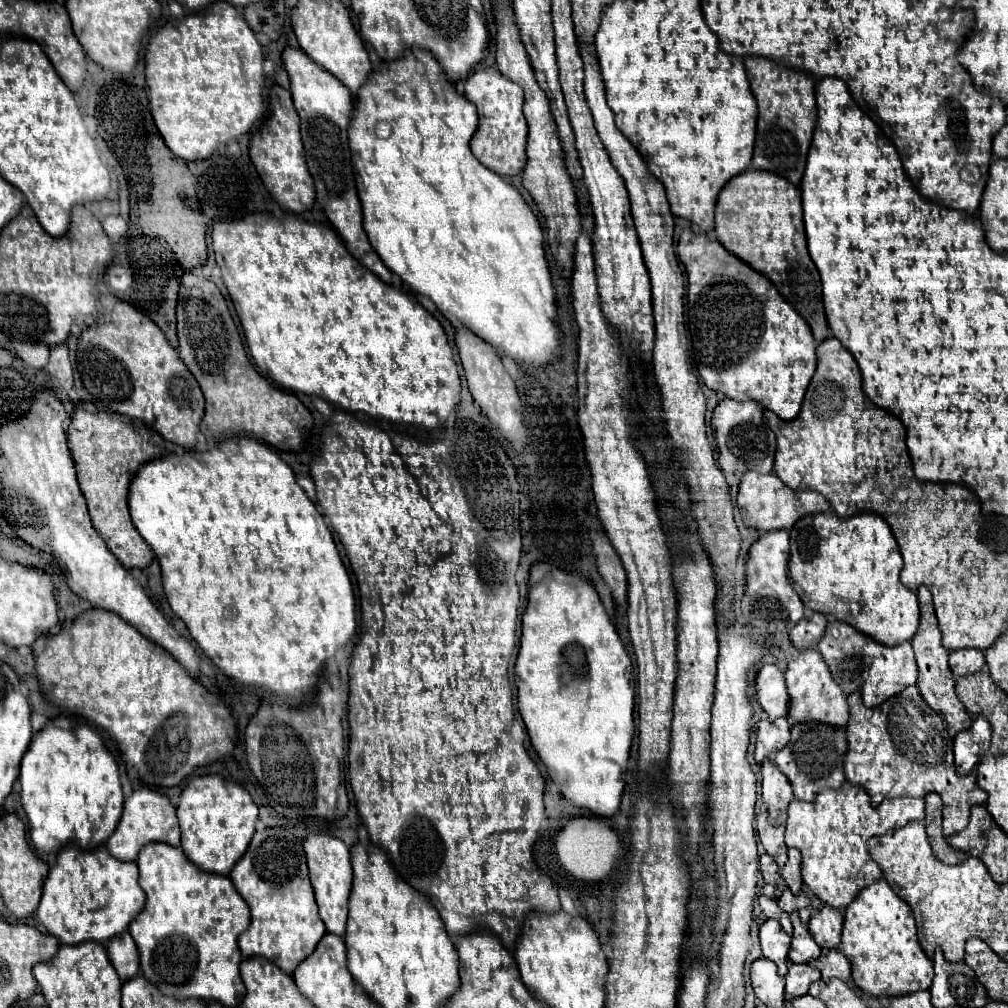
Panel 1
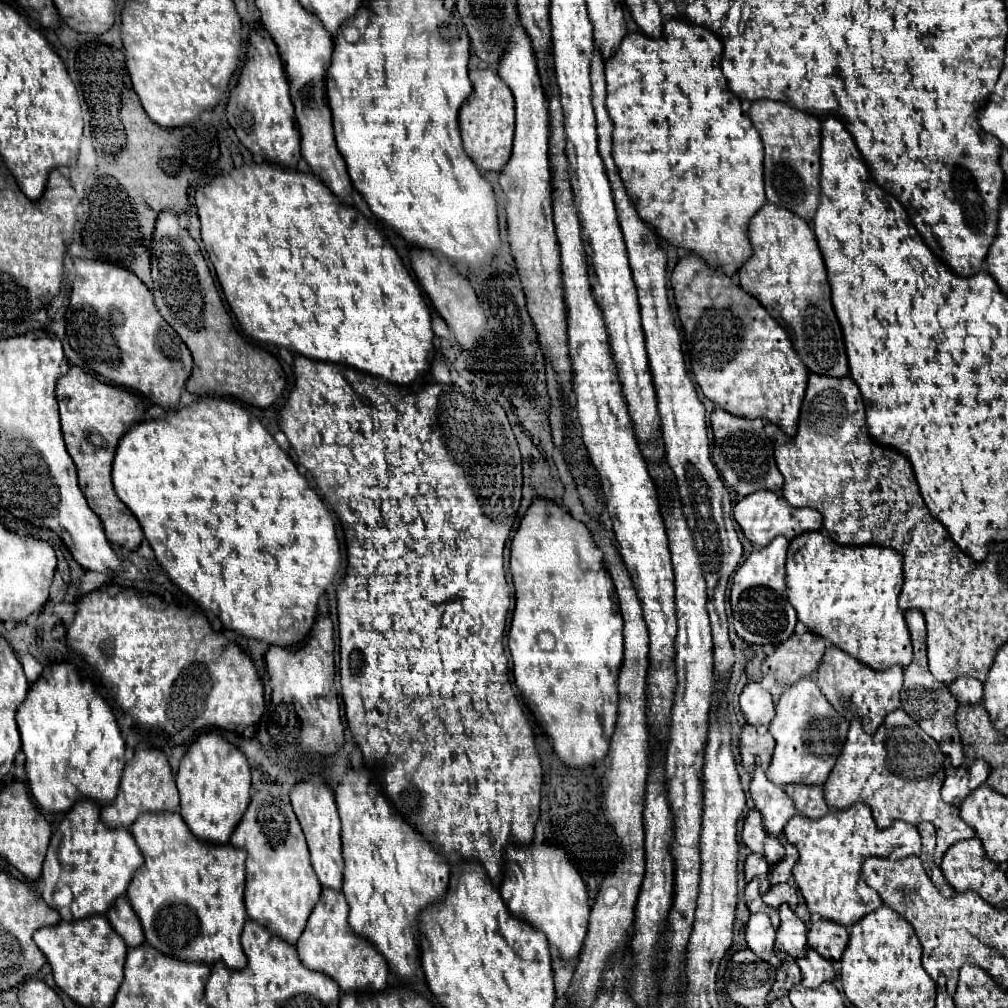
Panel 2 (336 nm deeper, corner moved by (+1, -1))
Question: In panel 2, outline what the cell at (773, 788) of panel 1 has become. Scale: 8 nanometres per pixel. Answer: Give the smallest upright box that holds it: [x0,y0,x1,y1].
[749,767,797,835]

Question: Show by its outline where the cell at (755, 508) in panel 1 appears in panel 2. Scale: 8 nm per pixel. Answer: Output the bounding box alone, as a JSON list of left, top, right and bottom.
[733,491,823,547]

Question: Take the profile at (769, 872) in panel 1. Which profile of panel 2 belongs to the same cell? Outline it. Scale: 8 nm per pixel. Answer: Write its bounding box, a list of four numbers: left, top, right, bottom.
[745,853,769,893]

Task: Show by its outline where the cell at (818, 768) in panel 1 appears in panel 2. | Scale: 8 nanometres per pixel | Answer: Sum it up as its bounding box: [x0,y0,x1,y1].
[785,785,829,819]

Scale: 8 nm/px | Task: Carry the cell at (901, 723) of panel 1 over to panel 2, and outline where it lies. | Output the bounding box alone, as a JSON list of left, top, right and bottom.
[825,709,975,865]

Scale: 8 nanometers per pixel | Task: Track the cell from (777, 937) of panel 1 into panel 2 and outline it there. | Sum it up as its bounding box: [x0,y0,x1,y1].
[747,913,783,967]

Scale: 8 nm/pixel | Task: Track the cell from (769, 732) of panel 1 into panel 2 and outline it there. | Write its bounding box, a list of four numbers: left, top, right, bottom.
[739,725,775,771]

